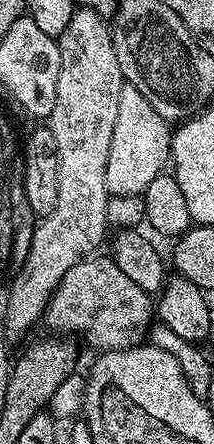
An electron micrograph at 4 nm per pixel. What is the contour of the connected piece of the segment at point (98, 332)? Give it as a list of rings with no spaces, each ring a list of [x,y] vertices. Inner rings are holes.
[[[99,256],[86,257],[77,263],[77,267],[69,267],[69,271],[65,271],[47,305],[45,325],[47,321],[50,332],[55,335],[80,333],[95,351],[132,348],[152,324],[152,294],[141,291],[141,287],[137,287],[121,267],[117,267],[114,257]]]

